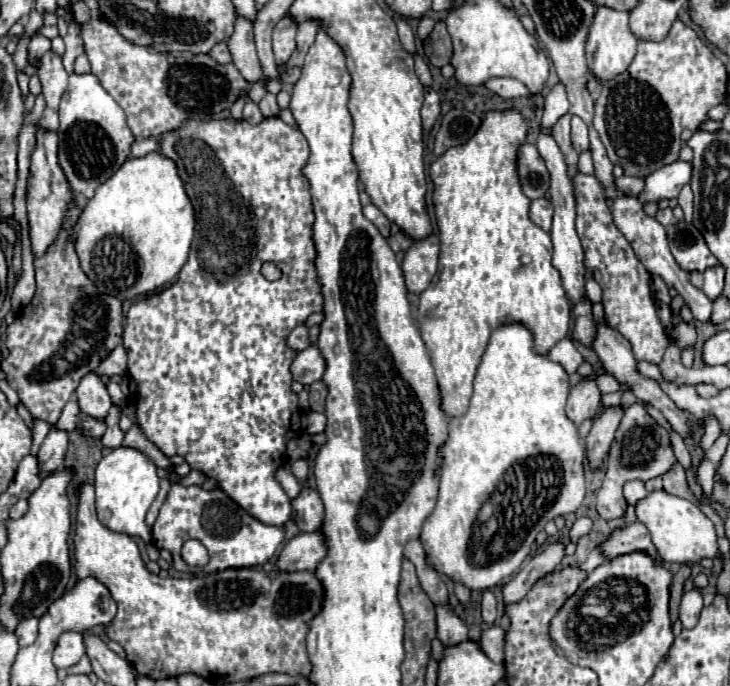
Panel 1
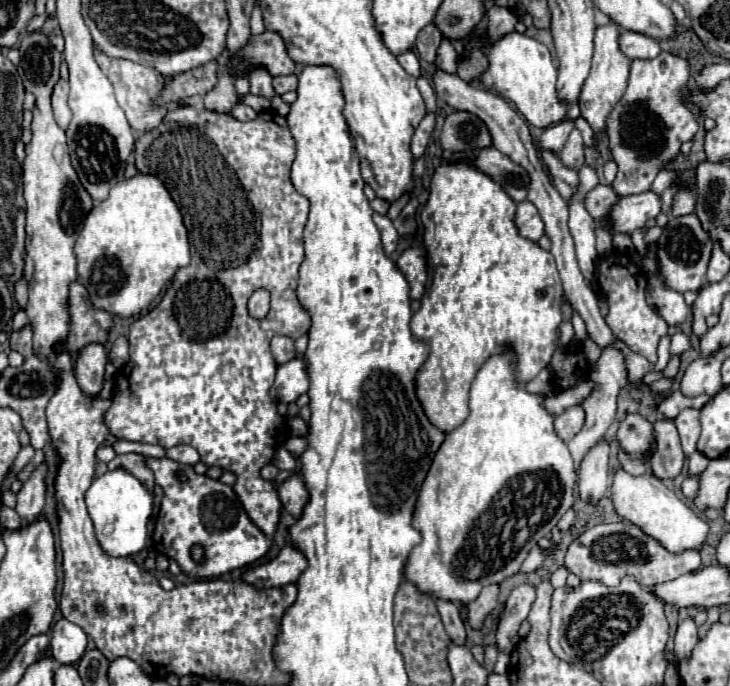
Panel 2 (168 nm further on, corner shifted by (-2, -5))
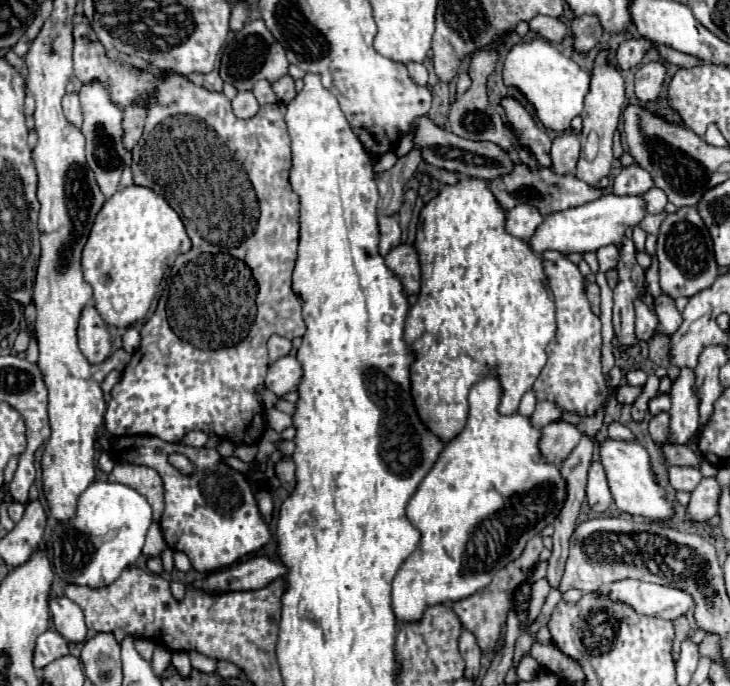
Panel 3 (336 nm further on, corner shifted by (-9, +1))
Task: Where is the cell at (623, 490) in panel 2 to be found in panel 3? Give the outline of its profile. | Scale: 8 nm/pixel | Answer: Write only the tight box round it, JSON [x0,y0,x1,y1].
[601,440,675,522]

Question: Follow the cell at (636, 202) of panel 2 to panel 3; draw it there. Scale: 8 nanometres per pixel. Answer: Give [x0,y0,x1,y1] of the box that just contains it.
[529,194,647,254]

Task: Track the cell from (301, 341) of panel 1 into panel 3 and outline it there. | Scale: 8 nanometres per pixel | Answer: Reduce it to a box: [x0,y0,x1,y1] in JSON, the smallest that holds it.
[267,336,293,362]

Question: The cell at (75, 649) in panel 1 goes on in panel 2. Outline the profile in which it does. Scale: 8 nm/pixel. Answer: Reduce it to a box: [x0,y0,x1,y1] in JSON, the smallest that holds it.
[50,618,88,664]

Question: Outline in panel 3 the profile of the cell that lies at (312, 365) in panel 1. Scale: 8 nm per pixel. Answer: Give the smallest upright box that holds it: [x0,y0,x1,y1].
[265,356,303,396]

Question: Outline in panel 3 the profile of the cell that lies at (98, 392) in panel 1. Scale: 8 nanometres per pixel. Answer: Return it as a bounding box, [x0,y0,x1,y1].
[79,306,111,364]

